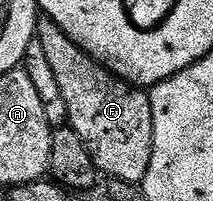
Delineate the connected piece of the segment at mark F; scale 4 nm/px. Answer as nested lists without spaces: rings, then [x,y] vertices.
[[[40,16],[35,23],[37,44],[41,51],[45,51],[45,59],[49,59],[49,67],[53,70],[53,76],[57,79],[57,87],[61,89],[61,99],[65,99],[65,111],[67,112],[67,125],[85,143],[85,147],[91,152],[91,158],[96,169],[104,178],[112,181],[124,181],[130,185],[139,185],[149,171],[149,159],[153,155],[153,111],[151,110],[151,98],[142,88],[126,84],[118,77],[93,60],[84,49],[79,49],[47,17]]]

